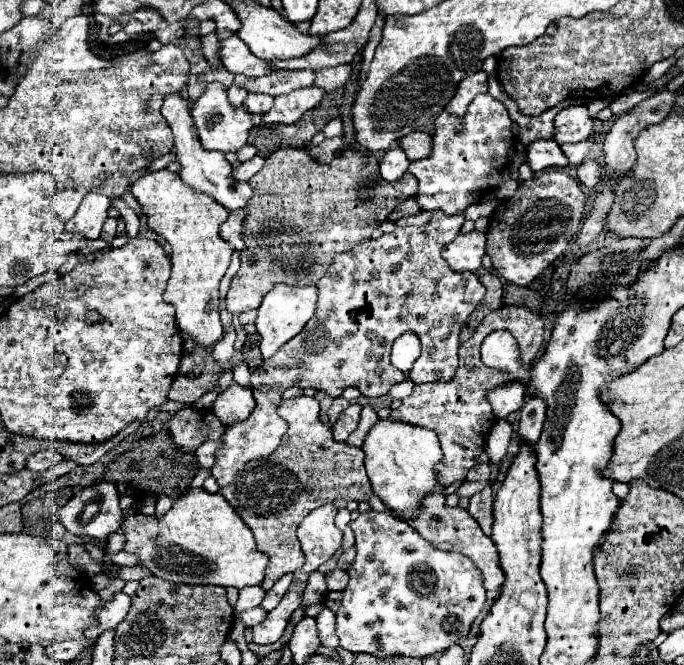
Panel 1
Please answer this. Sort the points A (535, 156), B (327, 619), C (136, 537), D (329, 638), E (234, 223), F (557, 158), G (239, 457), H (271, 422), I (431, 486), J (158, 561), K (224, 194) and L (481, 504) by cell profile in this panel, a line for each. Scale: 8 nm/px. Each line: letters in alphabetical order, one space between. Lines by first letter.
A F
B D
C J
E
G H
I
K
L

